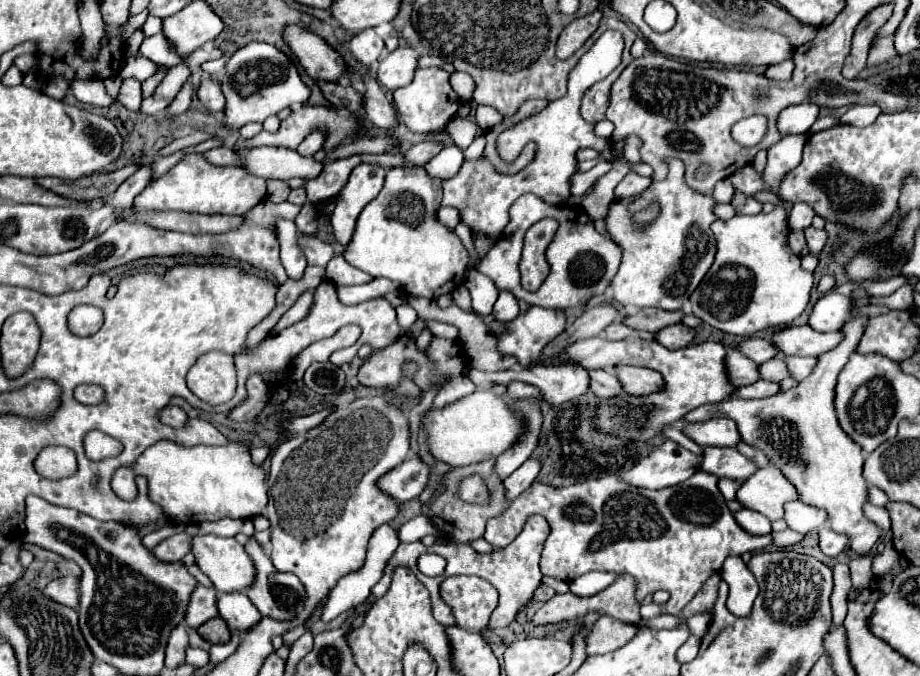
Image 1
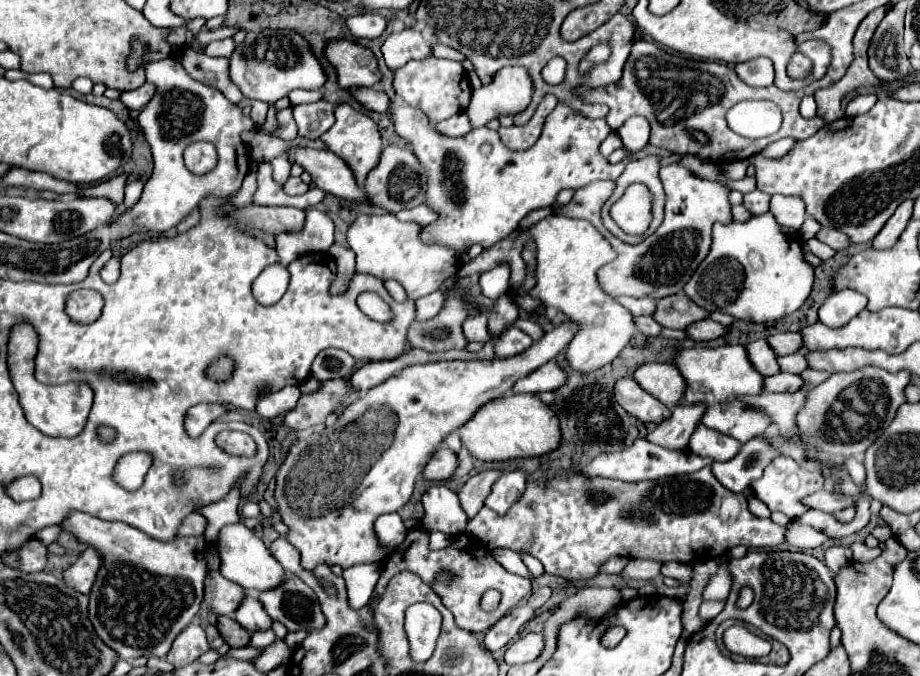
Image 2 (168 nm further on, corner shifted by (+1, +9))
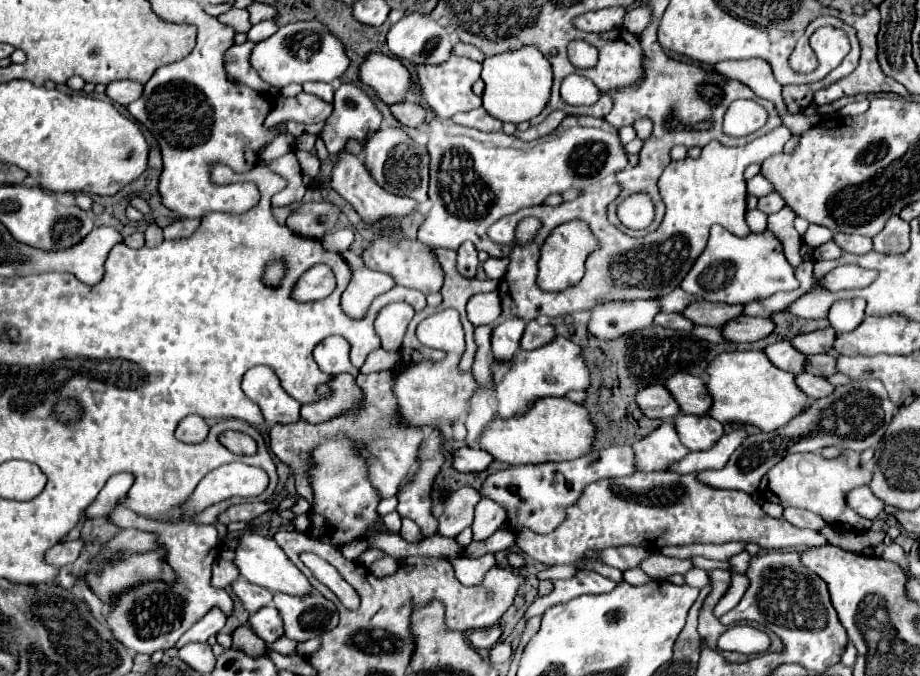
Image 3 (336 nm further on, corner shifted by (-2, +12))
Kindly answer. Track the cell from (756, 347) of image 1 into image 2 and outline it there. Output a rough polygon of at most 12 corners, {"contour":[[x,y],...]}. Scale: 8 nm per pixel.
{"contour":[[801,333],[769,337],[777,355],[791,355],[803,347]]}

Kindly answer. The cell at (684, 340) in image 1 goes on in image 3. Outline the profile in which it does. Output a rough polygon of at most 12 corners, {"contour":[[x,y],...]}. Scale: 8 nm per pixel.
{"contour":[[738,316],[720,328],[728,342],[756,342],[774,330],[770,318]]}

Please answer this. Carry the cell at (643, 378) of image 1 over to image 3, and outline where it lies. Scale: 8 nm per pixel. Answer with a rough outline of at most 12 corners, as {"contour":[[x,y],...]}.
{"contour":[[676,372],[666,388],[680,412],[702,416],[712,406],[706,384]]}

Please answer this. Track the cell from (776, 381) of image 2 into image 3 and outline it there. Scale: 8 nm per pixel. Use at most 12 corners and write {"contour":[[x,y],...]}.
{"contour":[[808,372],[796,376],[796,386],[808,398],[828,396],[834,386]]}

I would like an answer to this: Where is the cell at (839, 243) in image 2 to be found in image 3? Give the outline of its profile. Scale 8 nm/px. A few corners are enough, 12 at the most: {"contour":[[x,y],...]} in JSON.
{"contour":[[836,234],[834,242],[850,254],[866,254],[872,240],[864,236]]}

